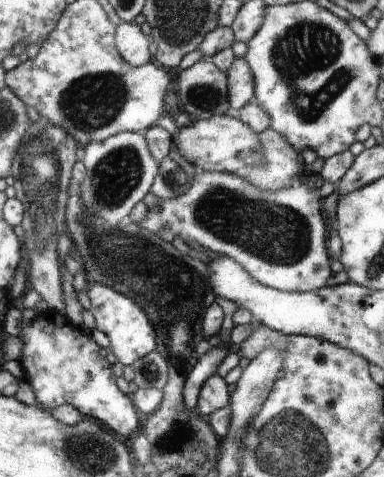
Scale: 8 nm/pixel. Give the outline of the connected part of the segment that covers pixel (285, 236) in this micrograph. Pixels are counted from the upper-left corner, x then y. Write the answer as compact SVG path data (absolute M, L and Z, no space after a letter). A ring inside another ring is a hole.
M195 167L189 177L188 189L174 199L160 200L156 209L149 209L144 221L137 223L144 231L154 235L160 233L162 227L170 227L170 231L178 235L186 245L199 249L210 249L212 253L220 253L232 257L240 263L262 285L289 292L311 292L323 288L332 275L328 263L328 251L322 243L322 211L320 211L320 191L316 181L321 177L310 173L307 181L298 187L280 189L280 191L264 191L250 181L242 179L239 173L204 171Z

